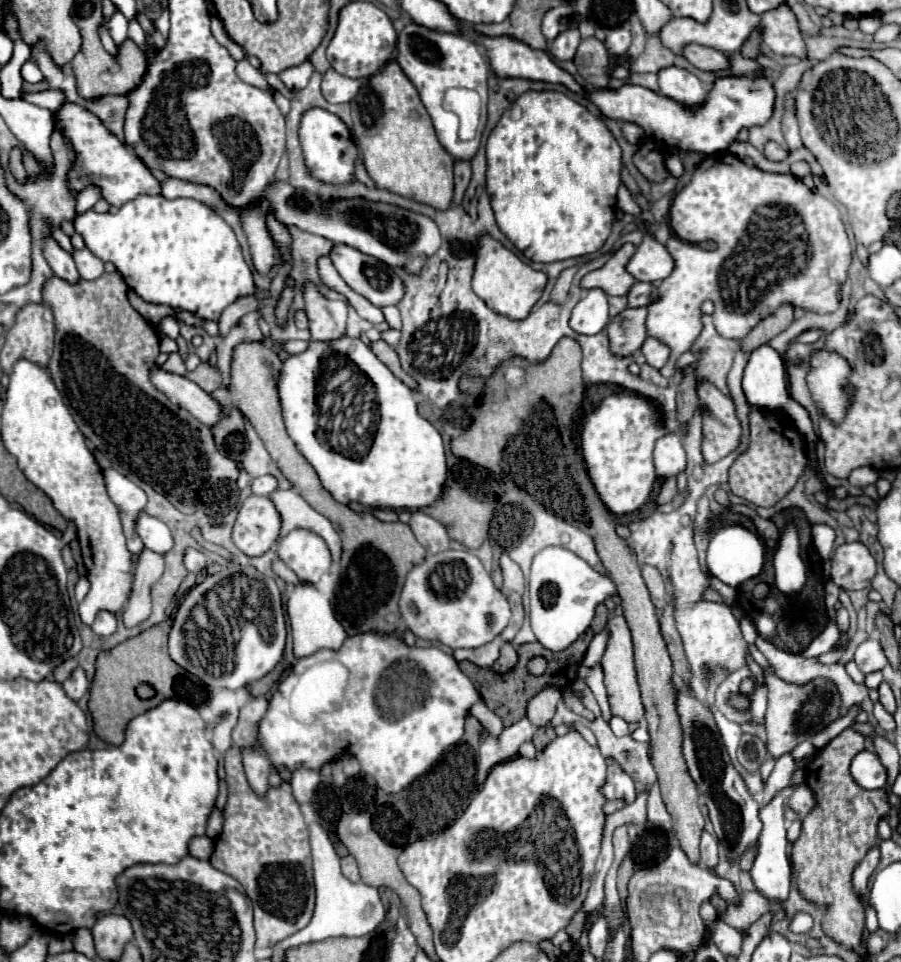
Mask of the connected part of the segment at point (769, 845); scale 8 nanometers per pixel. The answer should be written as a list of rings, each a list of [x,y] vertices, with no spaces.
[[[779,792],[777,796],[773,796],[769,804],[765,804],[759,810],[763,830],[757,838],[757,854],[749,870],[753,884],[761,892],[761,896],[769,898],[771,902],[779,902],[779,904],[783,904],[789,898],[789,890],[791,890],[791,864],[787,858],[787,838],[785,838],[785,826],[787,826],[785,824],[785,800],[787,798],[789,796],[785,792]]]

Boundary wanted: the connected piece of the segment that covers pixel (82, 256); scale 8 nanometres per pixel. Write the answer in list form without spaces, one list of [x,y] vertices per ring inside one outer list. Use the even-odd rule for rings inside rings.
[[[87,248],[83,250],[75,250],[73,260],[77,264],[77,270],[81,274],[83,280],[97,280],[105,270],[103,270],[103,262],[99,258],[95,258]]]

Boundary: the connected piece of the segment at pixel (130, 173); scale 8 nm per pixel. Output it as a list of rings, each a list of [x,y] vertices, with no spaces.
[[[65,102],[55,114],[53,114],[53,124],[55,130],[61,130],[67,142],[71,144],[75,152],[75,160],[71,170],[67,172],[67,184],[69,190],[79,194],[81,190],[89,186],[97,186],[101,192],[101,198],[107,200],[111,206],[121,208],[129,200],[137,198],[139,194],[151,194],[159,196],[161,194],[161,182],[151,174],[151,170],[145,166],[145,162],[137,156],[131,154],[129,146],[115,136],[103,120],[93,114],[91,110],[83,108],[77,102]]]

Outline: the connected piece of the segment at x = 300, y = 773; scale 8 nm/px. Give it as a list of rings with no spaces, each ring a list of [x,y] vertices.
[[[297,766],[291,778],[291,786],[293,786],[293,796],[297,798],[297,802],[311,802],[319,786],[319,770]]]

